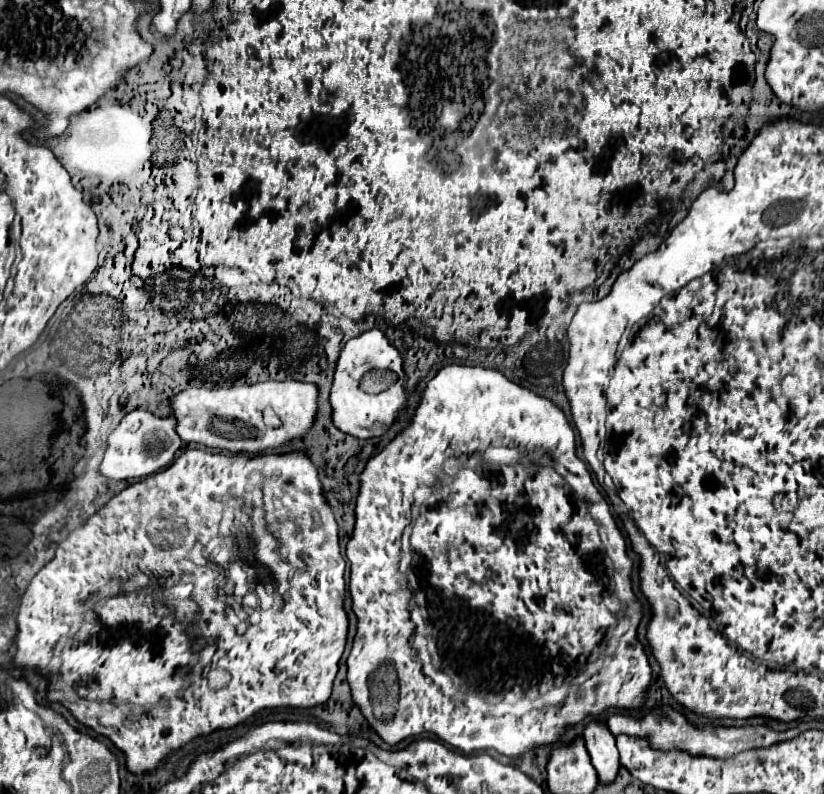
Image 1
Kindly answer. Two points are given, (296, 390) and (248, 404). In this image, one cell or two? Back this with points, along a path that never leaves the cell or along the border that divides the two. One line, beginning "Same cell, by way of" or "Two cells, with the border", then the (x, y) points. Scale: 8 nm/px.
Same cell, by way of (272, 394)

